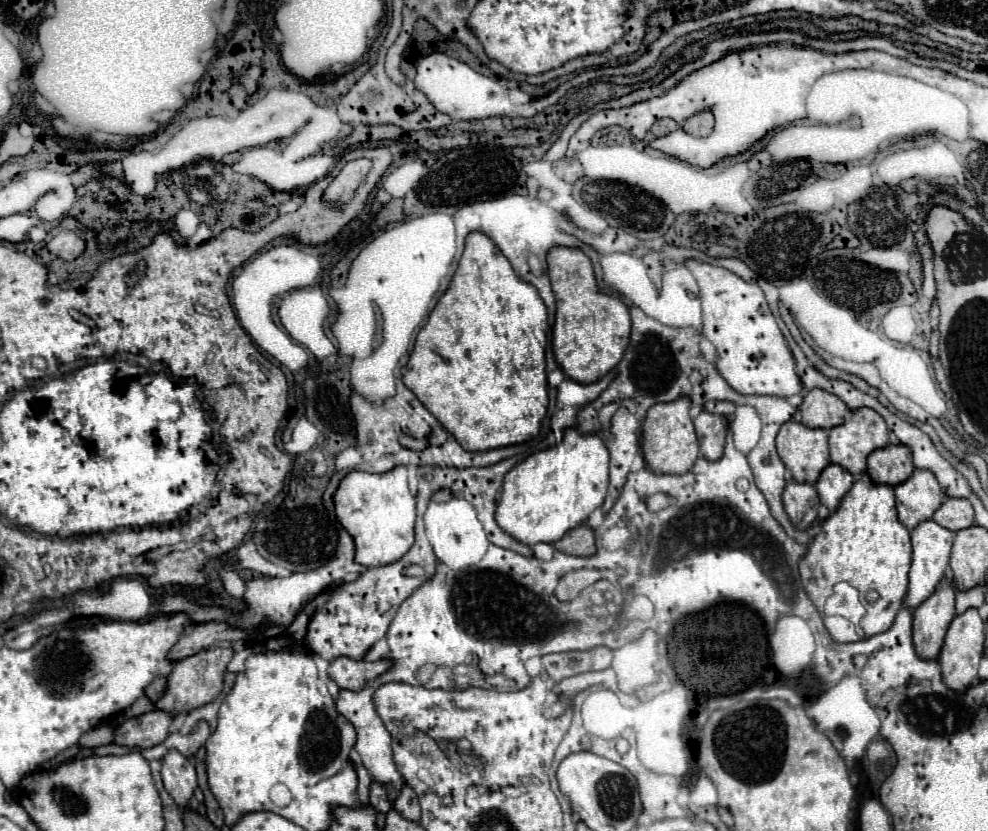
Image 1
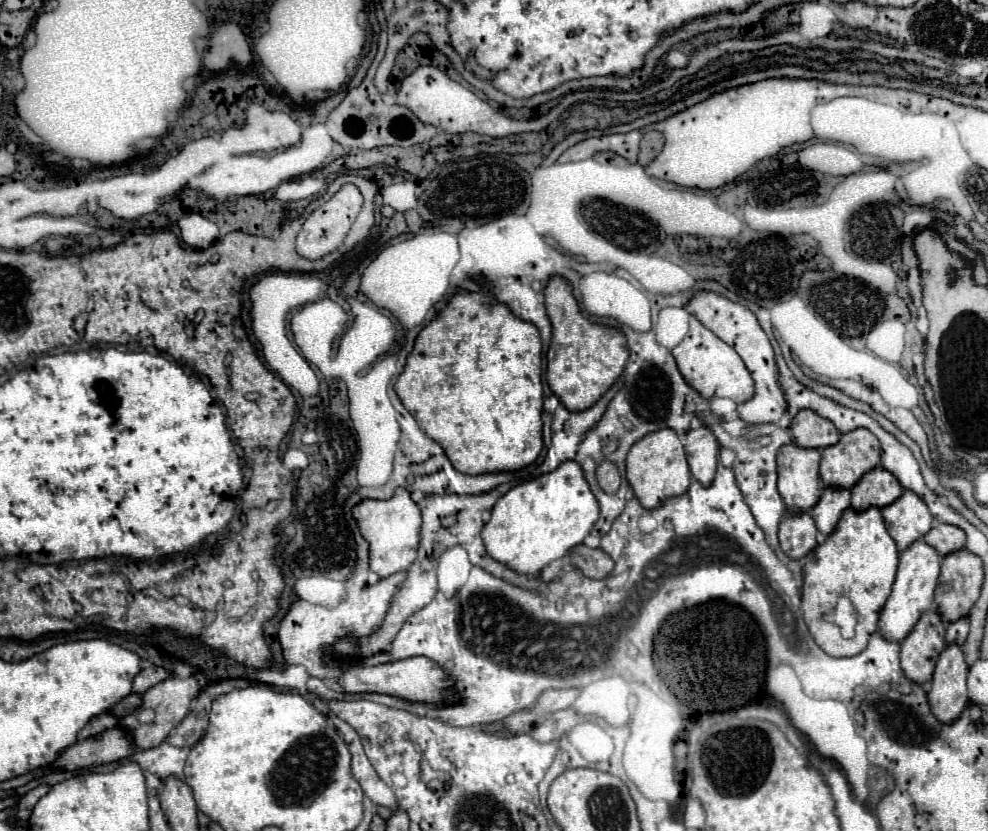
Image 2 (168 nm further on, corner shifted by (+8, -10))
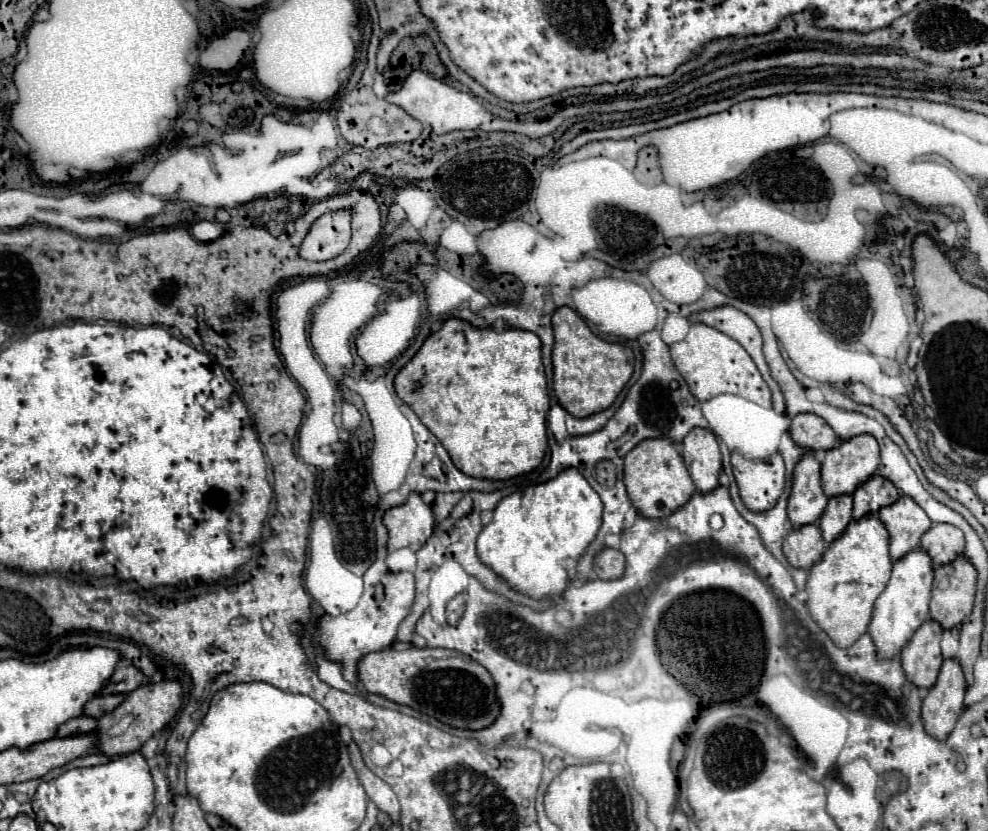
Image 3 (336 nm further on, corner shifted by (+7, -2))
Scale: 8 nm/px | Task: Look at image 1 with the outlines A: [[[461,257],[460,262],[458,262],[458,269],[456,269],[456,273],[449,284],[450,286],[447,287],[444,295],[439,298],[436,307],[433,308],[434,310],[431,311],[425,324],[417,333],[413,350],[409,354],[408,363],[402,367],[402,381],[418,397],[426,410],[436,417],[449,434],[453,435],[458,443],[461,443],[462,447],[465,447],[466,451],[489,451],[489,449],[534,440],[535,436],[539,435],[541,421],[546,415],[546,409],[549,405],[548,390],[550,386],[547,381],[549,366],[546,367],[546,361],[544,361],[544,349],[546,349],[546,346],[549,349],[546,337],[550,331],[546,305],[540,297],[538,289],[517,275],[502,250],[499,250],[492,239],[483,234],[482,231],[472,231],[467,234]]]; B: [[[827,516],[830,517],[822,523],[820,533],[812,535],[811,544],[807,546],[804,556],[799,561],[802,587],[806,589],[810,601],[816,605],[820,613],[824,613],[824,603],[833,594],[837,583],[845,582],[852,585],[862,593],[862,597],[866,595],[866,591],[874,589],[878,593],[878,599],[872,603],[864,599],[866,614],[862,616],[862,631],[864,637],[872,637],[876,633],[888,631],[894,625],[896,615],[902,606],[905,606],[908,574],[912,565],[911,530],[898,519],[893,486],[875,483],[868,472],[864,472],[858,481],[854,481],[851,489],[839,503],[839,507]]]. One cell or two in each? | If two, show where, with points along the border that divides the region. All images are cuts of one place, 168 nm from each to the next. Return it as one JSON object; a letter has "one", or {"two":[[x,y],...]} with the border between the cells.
{"A":"one","B":"one"}

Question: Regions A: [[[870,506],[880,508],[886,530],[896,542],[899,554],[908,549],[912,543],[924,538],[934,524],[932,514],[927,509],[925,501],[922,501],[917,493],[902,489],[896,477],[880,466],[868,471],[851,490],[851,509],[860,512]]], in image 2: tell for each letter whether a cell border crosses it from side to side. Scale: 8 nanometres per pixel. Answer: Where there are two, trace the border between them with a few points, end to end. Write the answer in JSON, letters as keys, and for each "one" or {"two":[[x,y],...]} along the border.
{"A":{"two":[[904,489],[899,497],[880,509]]}}

